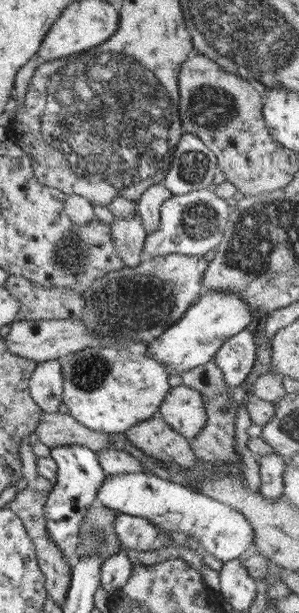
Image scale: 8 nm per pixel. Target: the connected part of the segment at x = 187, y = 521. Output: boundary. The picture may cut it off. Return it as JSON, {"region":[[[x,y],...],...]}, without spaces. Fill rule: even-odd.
{"region":[[[148,473],[111,474],[97,487],[96,503],[112,511],[147,519],[157,530],[185,533],[201,547],[202,554],[227,562],[251,552],[252,530],[245,517],[234,508],[197,493],[189,487],[165,481]]]}

